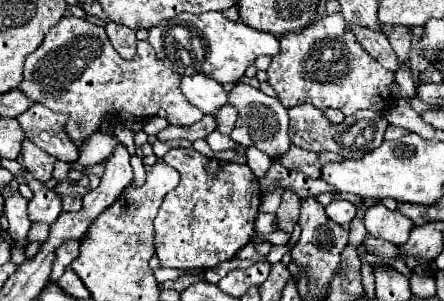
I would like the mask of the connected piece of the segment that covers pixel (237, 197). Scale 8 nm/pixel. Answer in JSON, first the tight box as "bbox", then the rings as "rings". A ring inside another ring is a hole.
{"bbox":[154,149,262,269],"rings":[[[170,149],[164,155],[164,161],[180,173],[180,185],[164,197],[154,219],[154,249],[156,257],[160,259],[160,265],[172,269],[210,269],[220,265],[222,261],[234,259],[236,253],[252,241],[256,233],[254,221],[258,217],[258,207],[262,203],[262,189],[250,167],[224,163],[222,171],[206,173],[206,161],[210,159],[194,149]]]}

